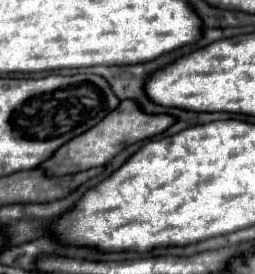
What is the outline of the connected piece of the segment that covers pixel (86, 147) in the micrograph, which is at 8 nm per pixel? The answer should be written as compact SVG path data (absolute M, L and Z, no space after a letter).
M124 99L124 101L120 101L120 105L110 115L106 115L106 119L102 119L102 123L98 123L98 127L92 127L90 131L86 131L86 135L78 135L78 139L72 139L70 143L62 145L56 151L56 155L50 157L50 161L42 163L42 169L48 175L64 175L64 173L86 171L90 167L106 165L112 157L116 157L128 145L134 145L138 141L160 135L174 123L176 123L176 117L172 117L172 115L144 113L142 107L136 101Z

